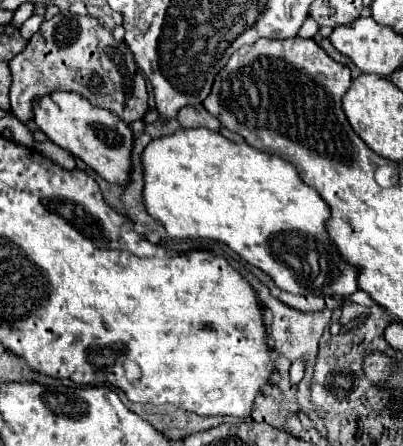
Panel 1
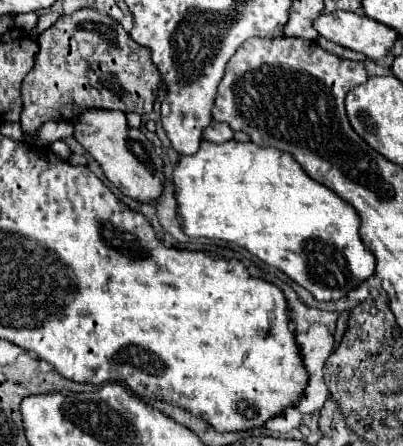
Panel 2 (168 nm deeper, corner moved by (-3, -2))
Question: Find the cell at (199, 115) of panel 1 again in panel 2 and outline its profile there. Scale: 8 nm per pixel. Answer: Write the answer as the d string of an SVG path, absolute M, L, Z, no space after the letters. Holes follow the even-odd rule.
M212 122L206 130L204 130L204 140L208 142L216 142L216 144L222 144L222 142L228 142L232 140L234 132L232 128L226 124L226 122Z

